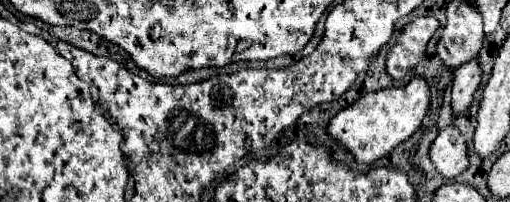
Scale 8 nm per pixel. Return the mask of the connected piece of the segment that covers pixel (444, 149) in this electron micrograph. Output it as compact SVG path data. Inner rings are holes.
M447 126L439 132L431 146L431 160L437 172L445 178L455 178L469 166L467 144L455 126Z

